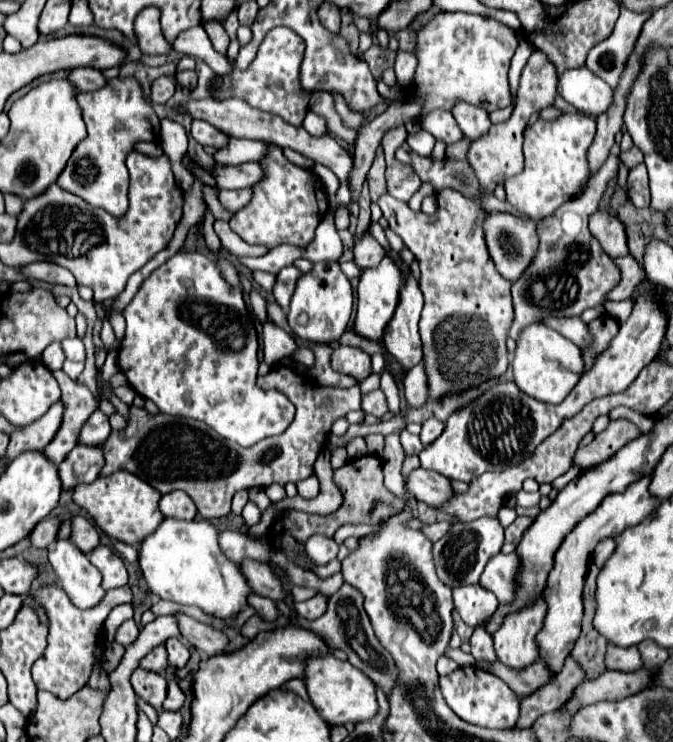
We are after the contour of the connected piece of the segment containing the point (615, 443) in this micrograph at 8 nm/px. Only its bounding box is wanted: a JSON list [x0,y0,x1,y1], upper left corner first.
[572,420,638,470]

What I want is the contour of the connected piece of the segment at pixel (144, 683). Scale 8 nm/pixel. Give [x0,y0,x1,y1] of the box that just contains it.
[130,668,168,712]

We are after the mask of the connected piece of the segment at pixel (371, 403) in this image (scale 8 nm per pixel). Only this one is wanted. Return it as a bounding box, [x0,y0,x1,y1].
[362,390,388,416]

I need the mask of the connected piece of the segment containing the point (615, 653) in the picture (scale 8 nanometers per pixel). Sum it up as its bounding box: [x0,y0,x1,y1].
[606,644,642,672]

